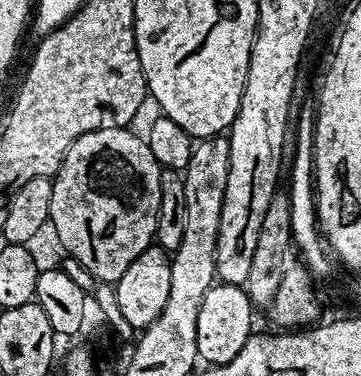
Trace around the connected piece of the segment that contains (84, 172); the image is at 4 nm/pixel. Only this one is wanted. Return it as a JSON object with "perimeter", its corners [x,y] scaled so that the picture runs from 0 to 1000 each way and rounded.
{"perimeter":[[[357,340],[244,348],[244,359],[222,359],[222,370],[188,391],[166,455],[144,473],[139,582],[155,598],[186,676],[219,691],[274,750],[324,753],[332,731],[355,721],[366,689],[429,638],[449,452],[449,436],[421,412],[410,380],[360,354]]]}

